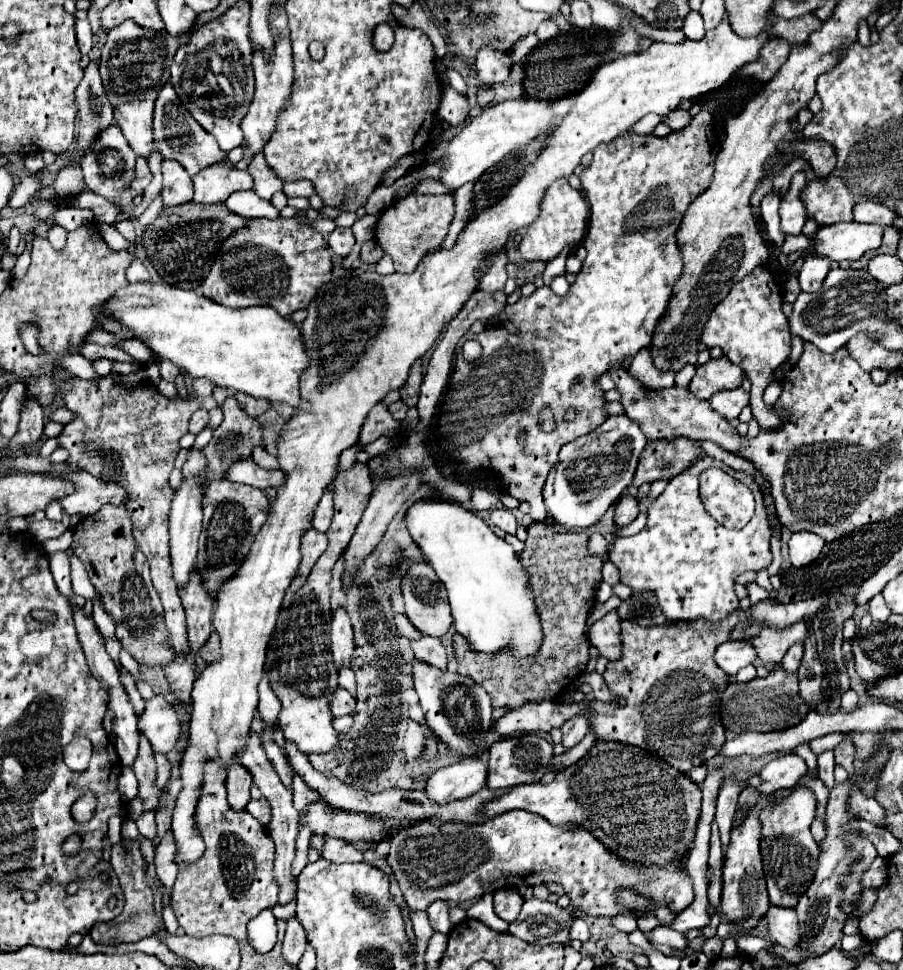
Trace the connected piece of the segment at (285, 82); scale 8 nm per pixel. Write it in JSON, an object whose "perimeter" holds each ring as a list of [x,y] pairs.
{"perimeter":[[[277,8],[277,12],[273,12],[271,32],[273,32],[273,40],[275,40],[273,60],[265,60],[265,56],[261,56],[261,48],[257,48],[257,44],[253,44],[253,62],[251,64],[253,64],[253,70],[255,70],[255,98],[249,106],[247,116],[241,122],[245,142],[247,142],[247,150],[251,150],[253,154],[263,150],[263,146],[269,142],[271,132],[275,128],[275,120],[277,120],[283,104],[289,100],[291,84],[293,84],[291,40],[289,40],[289,26],[287,26],[287,20],[285,20],[285,8]]]}

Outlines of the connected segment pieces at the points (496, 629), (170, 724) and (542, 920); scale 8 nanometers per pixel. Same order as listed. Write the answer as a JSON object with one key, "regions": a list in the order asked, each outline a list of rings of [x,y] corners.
{"regions":[[[[417,500],[407,510],[405,522],[411,538],[427,556],[427,562],[435,568],[439,580],[445,584],[451,614],[455,618],[455,630],[465,636],[469,648],[483,654],[497,654],[501,650],[509,650],[515,658],[535,656],[543,642],[543,628],[539,622],[539,612],[535,608],[531,574],[521,566],[513,546],[509,546],[503,538],[495,536],[487,522],[483,522],[475,512],[465,510],[459,502]]],[[[153,696],[153,700],[145,702],[145,712],[139,716],[139,730],[149,738],[155,752],[167,754],[181,736],[181,718],[163,696]]],[[[533,896],[523,904],[519,918],[509,924],[509,934],[531,944],[545,946],[559,942],[567,946],[571,920],[575,918],[577,914],[573,908],[559,908],[549,900]]]]}

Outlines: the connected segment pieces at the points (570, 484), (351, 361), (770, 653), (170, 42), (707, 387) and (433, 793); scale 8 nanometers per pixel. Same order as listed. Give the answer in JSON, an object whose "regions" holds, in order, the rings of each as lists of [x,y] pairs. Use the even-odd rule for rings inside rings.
{"regions":[[[[625,414],[609,416],[591,434],[565,444],[543,486],[547,516],[555,524],[561,524],[569,530],[585,530],[595,526],[609,510],[609,506],[615,504],[615,500],[631,484],[643,448],[645,436],[641,428]]],[[[723,20],[715,30],[707,32],[701,42],[693,42],[693,40],[687,40],[683,44],[655,42],[641,54],[621,54],[611,58],[609,62],[599,64],[589,84],[575,96],[569,114],[553,130],[553,134],[547,136],[539,158],[525,170],[519,182],[509,190],[509,194],[505,194],[499,200],[499,204],[485,208],[479,216],[475,216],[463,228],[463,232],[459,234],[451,250],[439,248],[437,252],[427,254],[421,260],[421,264],[415,268],[415,272],[411,274],[395,272],[389,276],[381,276],[375,270],[365,270],[365,272],[347,274],[343,280],[329,282],[319,288],[317,296],[307,308],[309,312],[307,320],[301,322],[303,342],[311,358],[311,366],[301,376],[301,396],[311,404],[311,408],[307,412],[295,412],[291,420],[283,426],[277,438],[279,470],[285,474],[285,484],[277,488],[277,496],[275,500],[271,500],[267,508],[267,520],[257,532],[251,544],[249,556],[243,560],[241,568],[237,568],[235,576],[231,576],[231,580],[225,582],[225,588],[217,592],[213,626],[221,640],[221,658],[209,664],[193,684],[189,742],[181,760],[183,790],[177,796],[173,822],[171,822],[171,830],[175,834],[175,844],[177,844],[177,854],[175,854],[177,864],[193,864],[201,858],[201,852],[205,852],[205,842],[201,840],[201,834],[197,832],[197,824],[193,824],[193,812],[201,796],[205,760],[213,760],[227,770],[229,764],[235,762],[237,754],[243,752],[247,746],[247,738],[251,734],[251,722],[255,718],[257,704],[259,704],[257,686],[263,676],[267,642],[275,628],[285,590],[289,588],[295,576],[295,570],[301,562],[301,550],[299,550],[301,536],[305,534],[305,530],[311,528],[315,508],[321,496],[325,494],[325,490],[335,480],[341,452],[359,442],[361,424],[365,422],[365,416],[369,414],[369,410],[377,402],[381,402],[387,392],[399,390],[405,384],[411,364],[417,358],[425,356],[425,352],[435,344],[435,340],[443,332],[445,324],[449,324],[449,320],[457,316],[457,312],[461,310],[461,304],[465,304],[465,300],[469,300],[469,296],[477,290],[479,266],[489,264],[489,258],[505,248],[511,232],[525,228],[533,220],[537,220],[541,196],[545,196],[545,192],[549,190],[549,184],[553,184],[559,178],[569,178],[573,170],[581,164],[581,158],[587,152],[593,152],[603,142],[615,140],[617,136],[627,132],[637,120],[641,120],[645,114],[655,112],[655,114],[667,116],[669,112],[677,110],[683,100],[693,100],[727,86],[731,76],[743,64],[759,56],[759,50],[765,42],[767,38],[763,34],[757,38],[737,36],[731,30],[729,20]]],[[[791,624],[787,628],[763,628],[757,636],[749,638],[749,644],[757,648],[757,656],[767,664],[781,664],[785,652],[795,642],[803,642],[807,638],[805,624]]],[[[123,22],[107,34],[99,62],[101,80],[109,102],[113,104],[115,124],[121,128],[133,152],[141,158],[149,158],[153,152],[153,104],[159,88],[169,82],[171,60],[185,40],[189,40],[189,34],[185,34],[179,42],[167,32],[159,32],[155,38],[155,32],[139,30],[135,22]]],[[[727,356],[711,358],[707,364],[697,366],[697,374],[689,384],[689,392],[701,400],[709,400],[719,390],[733,390],[741,386],[745,372]]],[[[465,758],[435,770],[425,784],[425,794],[435,804],[449,804],[475,794],[485,786],[485,780],[487,758]]]]}

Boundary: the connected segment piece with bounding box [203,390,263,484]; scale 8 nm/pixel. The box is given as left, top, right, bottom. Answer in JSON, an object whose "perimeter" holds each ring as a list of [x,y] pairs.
{"perimeter":[[[235,390],[229,392],[229,396],[227,396],[227,400],[225,400],[225,404],[223,404],[223,414],[225,414],[225,418],[223,418],[221,426],[215,428],[211,442],[209,442],[209,444],[205,446],[205,450],[203,450],[205,456],[207,456],[207,460],[209,460],[209,472],[207,472],[207,476],[205,476],[205,482],[207,482],[207,484],[209,484],[211,480],[215,480],[215,478],[223,478],[225,470],[227,470],[235,460],[249,458],[253,446],[259,446],[259,444],[261,444],[263,430],[261,430],[259,422],[257,422],[255,418],[247,416],[247,414],[239,408],[235,394],[237,394]]]}

